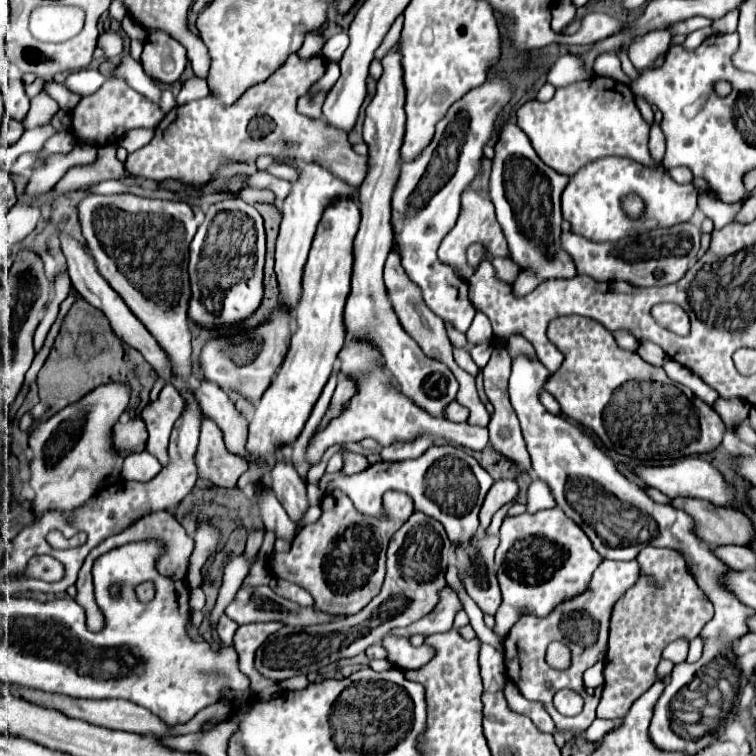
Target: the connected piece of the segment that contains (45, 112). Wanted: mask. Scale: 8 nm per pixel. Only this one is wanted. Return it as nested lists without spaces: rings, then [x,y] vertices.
[[[41,91],[35,99],[31,99],[31,109],[23,119],[23,127],[35,129],[39,125],[47,125],[57,115],[57,111],[59,111],[59,105],[45,91]]]

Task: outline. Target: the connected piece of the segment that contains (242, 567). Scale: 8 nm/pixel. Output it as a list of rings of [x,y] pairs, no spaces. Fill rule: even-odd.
[[[241,555],[241,557],[237,557],[237,559],[233,559],[233,561],[225,567],[223,585],[221,585],[221,589],[219,589],[217,603],[215,603],[213,611],[211,611],[213,625],[217,625],[219,615],[221,615],[221,613],[223,613],[223,609],[233,601],[233,597],[235,597],[235,593],[239,591],[239,587],[241,587],[241,583],[243,583],[243,579],[245,579],[245,575],[247,575],[247,571],[249,571],[249,563],[243,559],[243,555]]]

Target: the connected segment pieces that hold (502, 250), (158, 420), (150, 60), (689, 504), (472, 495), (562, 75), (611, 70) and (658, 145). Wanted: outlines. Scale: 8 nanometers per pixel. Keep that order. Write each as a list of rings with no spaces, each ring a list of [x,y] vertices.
[[[467,189],[463,193],[463,199],[461,199],[461,215],[457,219],[457,225],[443,237],[441,241],[441,247],[439,247],[439,259],[443,263],[449,263],[449,265],[455,265],[461,269],[463,277],[471,277],[475,271],[471,271],[471,267],[467,267],[467,259],[465,259],[465,251],[471,243],[475,241],[481,241],[481,243],[487,243],[487,247],[491,247],[491,255],[499,255],[499,257],[505,257],[509,259],[511,253],[509,253],[509,247],[507,247],[507,241],[503,237],[503,231],[495,219],[495,207],[491,203],[491,199],[487,199],[485,195],[473,191],[473,189]]]
[[[167,383],[161,389],[159,399],[151,401],[141,411],[141,417],[149,431],[147,451],[155,455],[163,467],[169,465],[167,443],[169,443],[173,423],[179,419],[179,415],[183,415],[183,409],[185,409],[185,397],[171,383]]]
[[[151,31],[141,53],[141,65],[153,79],[177,81],[187,65],[185,47],[163,31]]]
[[[673,499],[673,507],[687,511],[699,523],[699,537],[711,545],[751,545],[755,541],[755,525],[743,513],[717,509],[703,499]]]
[[[433,445],[429,447],[421,457],[407,459],[407,461],[379,461],[363,469],[355,475],[345,475],[343,471],[337,473],[325,473],[319,481],[319,487],[323,493],[341,489],[355,505],[355,509],[361,515],[371,515],[375,519],[383,517],[383,493],[389,489],[403,491],[413,497],[417,503],[417,509],[423,513],[429,513],[437,521],[443,523],[449,539],[453,545],[465,543],[471,539],[479,527],[479,509],[481,503],[491,487],[491,475],[479,465],[475,457],[469,455],[465,447],[457,445]]]
[[[565,55],[559,57],[547,73],[547,83],[555,83],[555,87],[561,87],[585,77],[589,75],[583,75],[583,63],[579,63],[579,59],[575,59],[573,55]]]
[[[603,55],[603,59],[595,61],[595,73],[597,75],[607,75],[607,77],[617,77],[617,79],[621,79],[627,85],[631,83],[629,77],[623,73],[621,61],[619,61],[617,55]]]
[[[655,121],[651,127],[651,139],[649,139],[649,149],[651,149],[651,157],[655,161],[661,161],[665,155],[665,137],[661,131],[661,125]]]

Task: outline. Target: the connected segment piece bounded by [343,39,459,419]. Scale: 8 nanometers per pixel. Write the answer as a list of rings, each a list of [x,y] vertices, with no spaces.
[[[401,39],[387,51],[387,55],[383,57],[383,75],[377,83],[377,93],[373,97],[373,101],[369,103],[367,111],[365,111],[365,123],[363,123],[363,139],[365,143],[369,145],[369,159],[371,159],[371,175],[367,175],[367,179],[363,181],[363,187],[361,189],[361,227],[357,231],[357,237],[355,237],[355,263],[353,263],[353,279],[351,279],[351,293],[349,293],[349,299],[347,299],[347,305],[345,305],[345,315],[343,315],[343,323],[345,323],[345,331],[347,331],[347,337],[353,339],[353,341],[369,341],[373,343],[387,369],[393,373],[393,377],[397,379],[403,395],[407,395],[417,407],[425,409],[429,415],[435,415],[439,419],[445,419],[443,417],[443,411],[447,409],[447,405],[451,401],[455,401],[455,395],[457,395],[457,381],[455,377],[451,375],[451,371],[447,367],[443,367],[443,363],[423,355],[423,351],[417,347],[417,343],[403,331],[395,311],[393,311],[393,305],[387,297],[387,291],[385,291],[385,285],[383,285],[383,265],[385,265],[385,259],[391,251],[391,245],[393,245],[393,227],[391,227],[391,197],[393,197],[393,185],[399,177],[399,149],[401,149],[401,143],[403,143],[403,131],[405,131],[405,85],[403,85],[403,65],[401,65]]]

